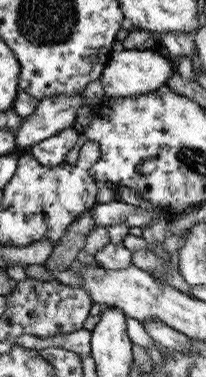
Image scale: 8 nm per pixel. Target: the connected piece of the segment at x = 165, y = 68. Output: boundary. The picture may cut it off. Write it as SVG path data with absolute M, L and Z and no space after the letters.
M157 49L114 51L105 71L102 72L100 83L108 96L129 97L156 92L166 86L173 75L175 65L165 57L165 53Z

